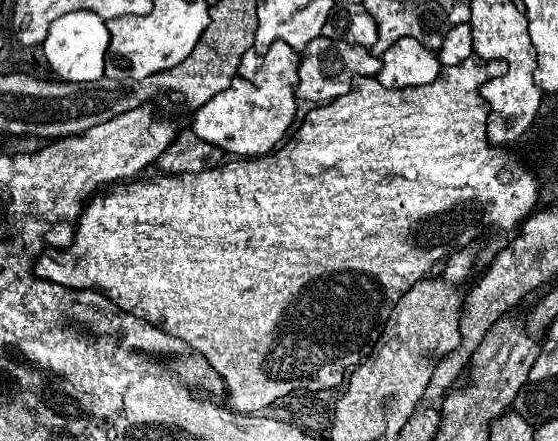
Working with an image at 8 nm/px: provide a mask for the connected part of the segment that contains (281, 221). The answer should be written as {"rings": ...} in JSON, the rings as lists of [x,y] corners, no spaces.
{"rings":[[[472,53],[460,65],[444,65],[440,69],[440,77],[430,85],[406,87],[406,89],[384,89],[376,77],[354,75],[352,89],[348,95],[338,97],[334,103],[312,109],[294,139],[276,155],[256,157],[256,159],[240,159],[228,163],[224,167],[216,167],[200,173],[178,173],[178,175],[156,175],[138,179],[130,185],[114,185],[106,191],[96,193],[84,213],[80,215],[80,227],[74,233],[74,243],[60,251],[44,249],[34,265],[34,273],[42,279],[50,279],[58,285],[70,289],[92,289],[102,293],[110,301],[114,301],[122,311],[132,313],[134,317],[150,321],[156,329],[182,337],[194,349],[198,349],[208,363],[218,371],[218,375],[226,381],[226,391],[222,395],[214,395],[201,389],[201,397],[210,397],[223,405],[227,397],[227,407],[232,411],[250,413],[262,407],[268,407],[284,393],[292,393],[294,389],[330,389],[338,387],[344,379],[344,371],[348,365],[358,365],[364,355],[370,355],[370,349],[380,339],[386,321],[390,319],[392,309],[398,299],[412,289],[412,285],[420,279],[438,279],[442,277],[446,263],[454,251],[462,251],[472,241],[482,239],[484,233],[484,249],[478,251],[474,269],[466,281],[476,281],[484,269],[492,263],[492,259],[506,249],[516,237],[520,237],[522,221],[532,213],[532,207],[538,201],[540,183],[536,173],[532,173],[524,159],[504,147],[492,147],[486,137],[486,117],[490,115],[490,103],[480,95],[480,85],[492,77],[502,77],[508,73],[508,65],[502,59],[484,61],[476,53]]]}

